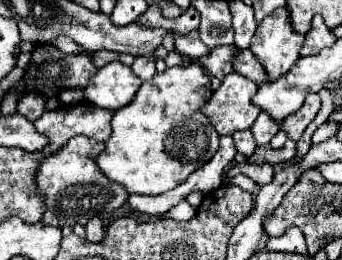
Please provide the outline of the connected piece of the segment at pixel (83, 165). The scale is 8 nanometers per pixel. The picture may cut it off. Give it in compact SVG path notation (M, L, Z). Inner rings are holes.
M77 135L71 137L67 145L63 145L57 153L47 155L39 161L35 185L45 203L45 211L41 217L43 225L53 225L59 229L63 229L65 225L75 227L77 223L87 225L93 217L107 215L125 203L127 191L121 185L109 181L93 163L93 159L103 151L103 147L105 145L95 139Z

